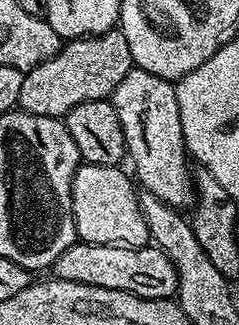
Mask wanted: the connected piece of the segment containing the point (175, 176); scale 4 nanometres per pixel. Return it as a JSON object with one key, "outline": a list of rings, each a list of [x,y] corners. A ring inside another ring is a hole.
{"outline":[[[135,67],[125,73],[121,85],[110,95],[111,104],[117,109],[121,133],[127,142],[126,158],[135,166],[134,178],[142,190],[153,193],[165,205],[187,209],[195,201],[193,171],[189,164],[187,142],[183,136],[181,113],[177,109],[175,83]]]}

